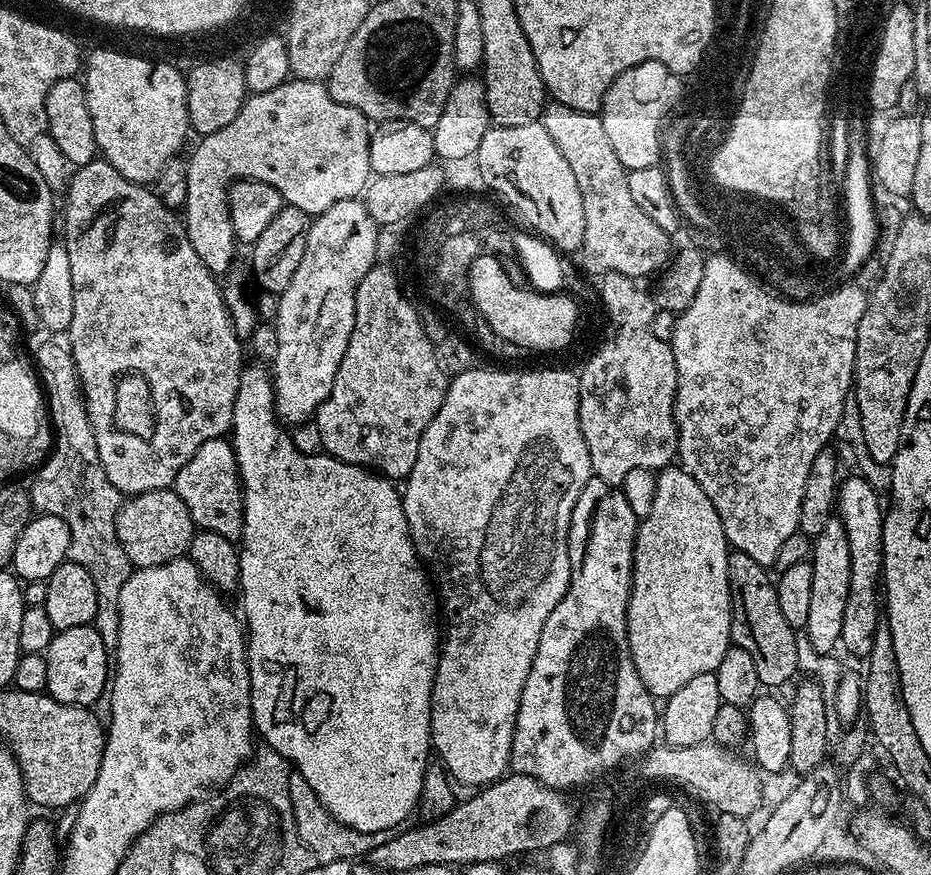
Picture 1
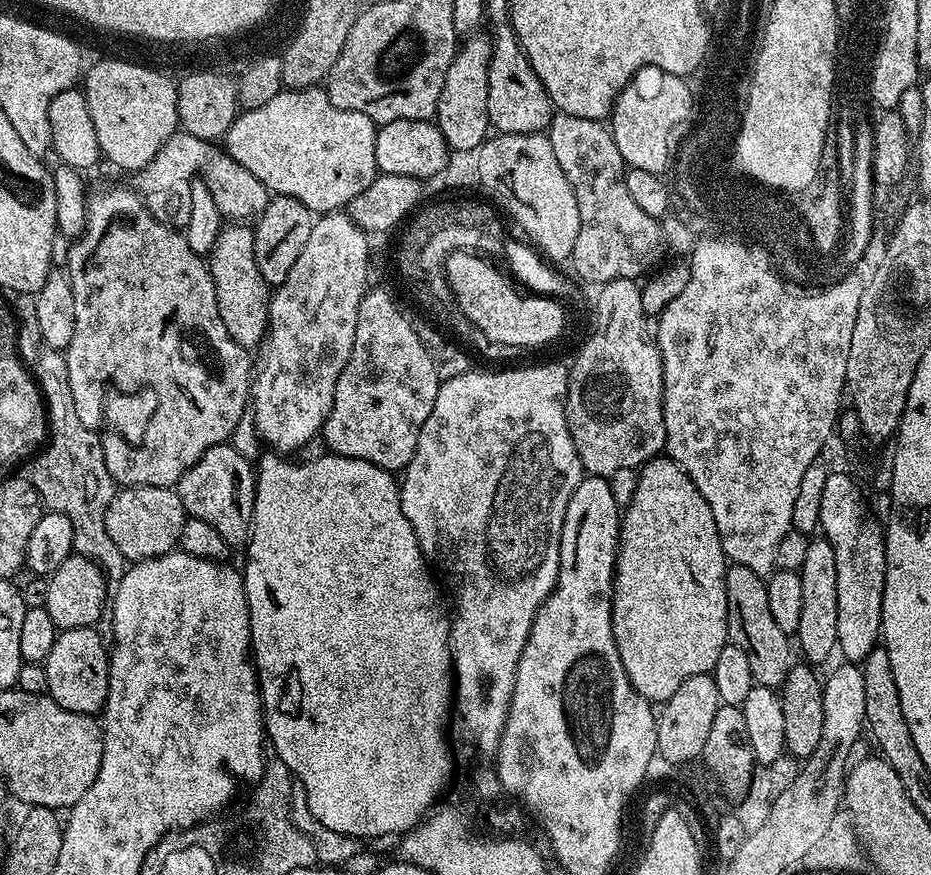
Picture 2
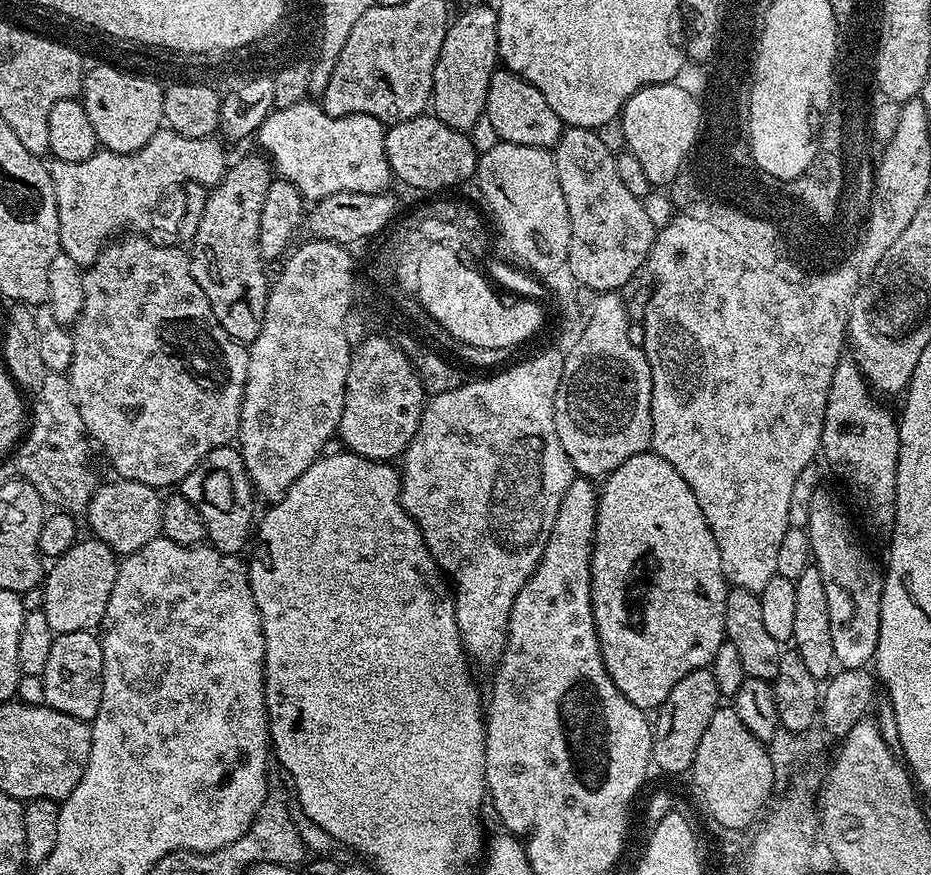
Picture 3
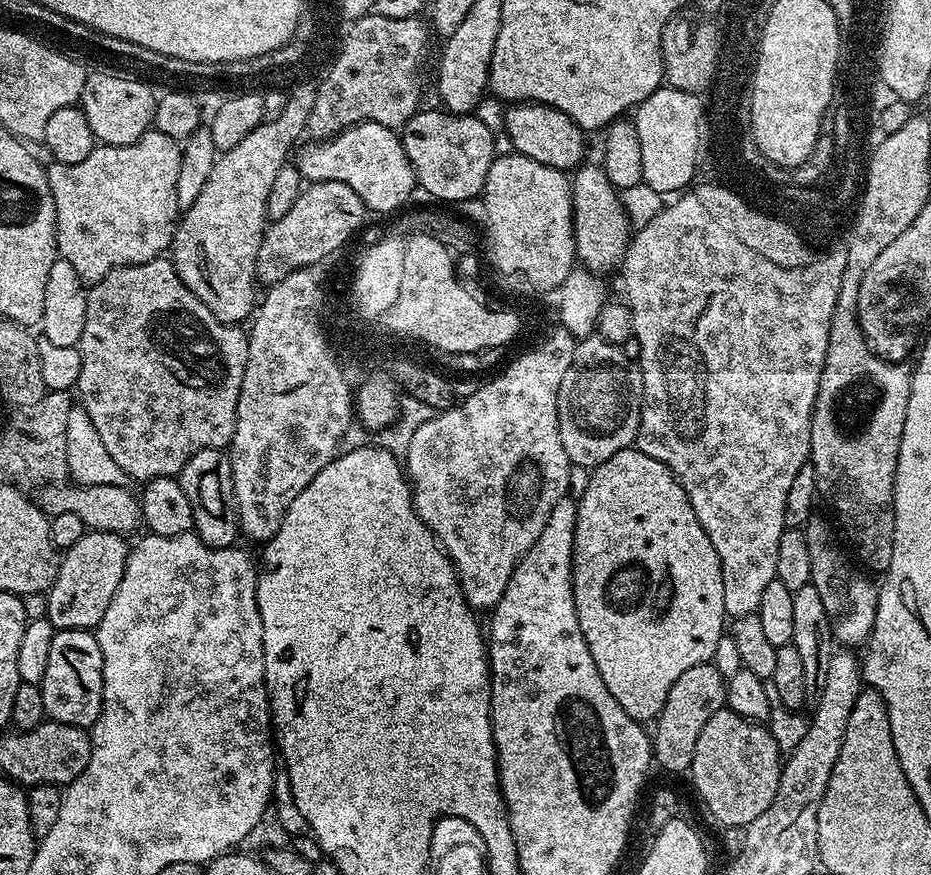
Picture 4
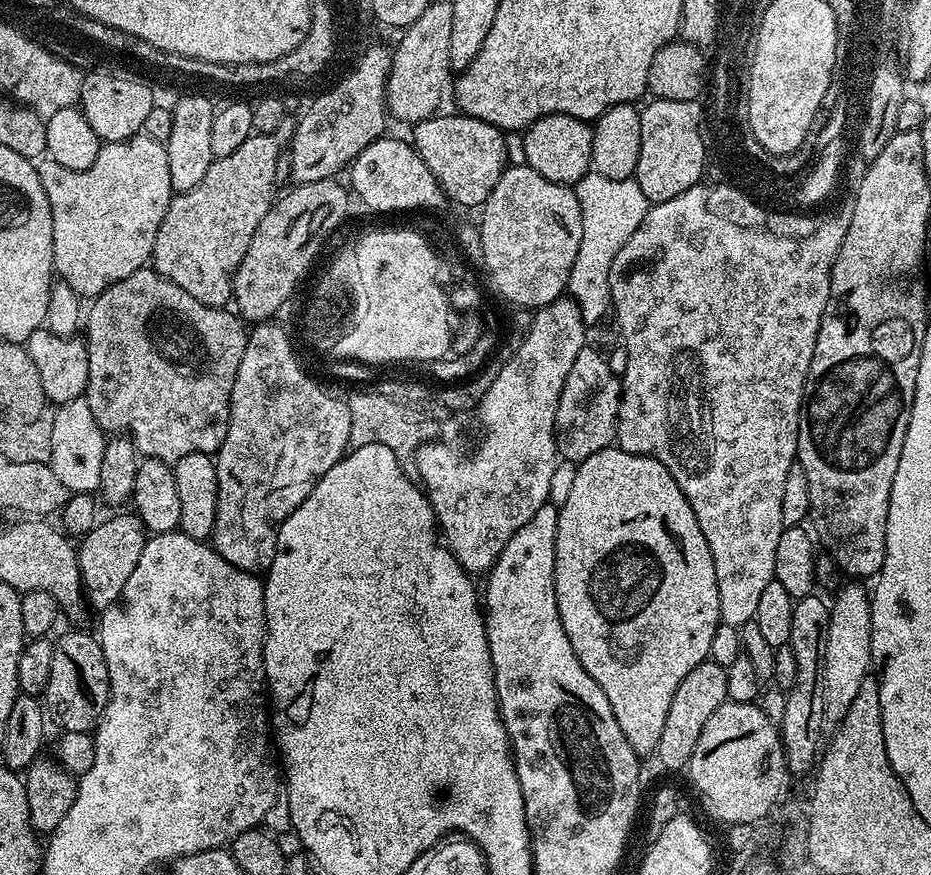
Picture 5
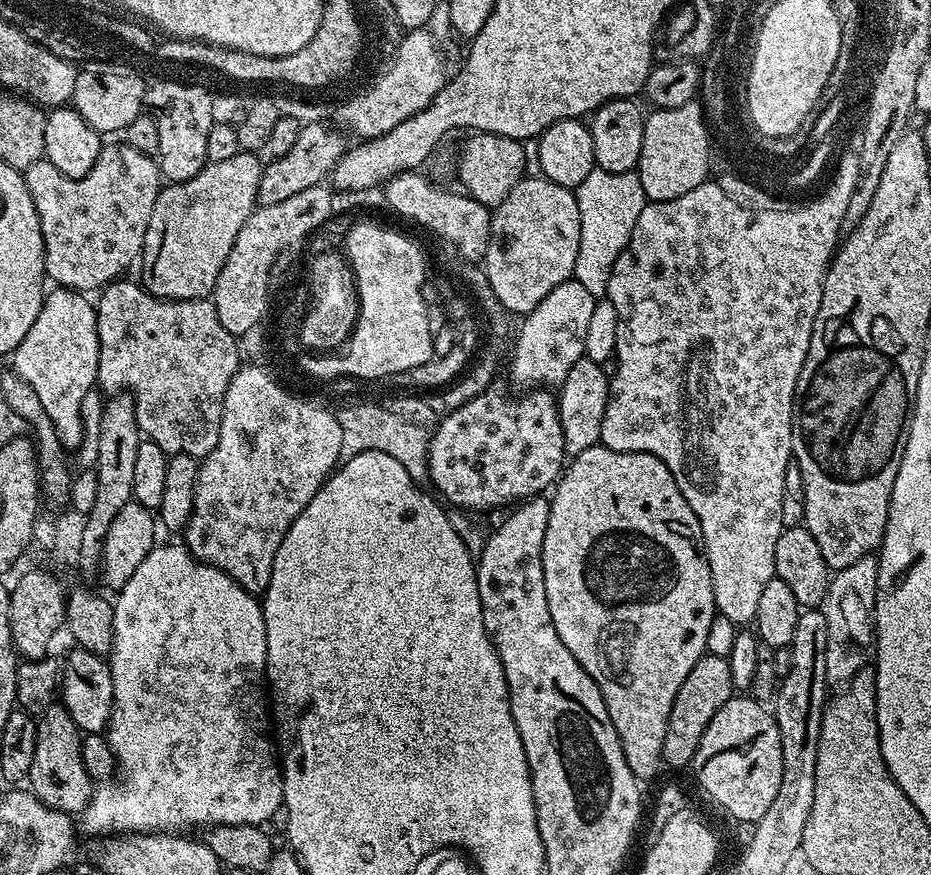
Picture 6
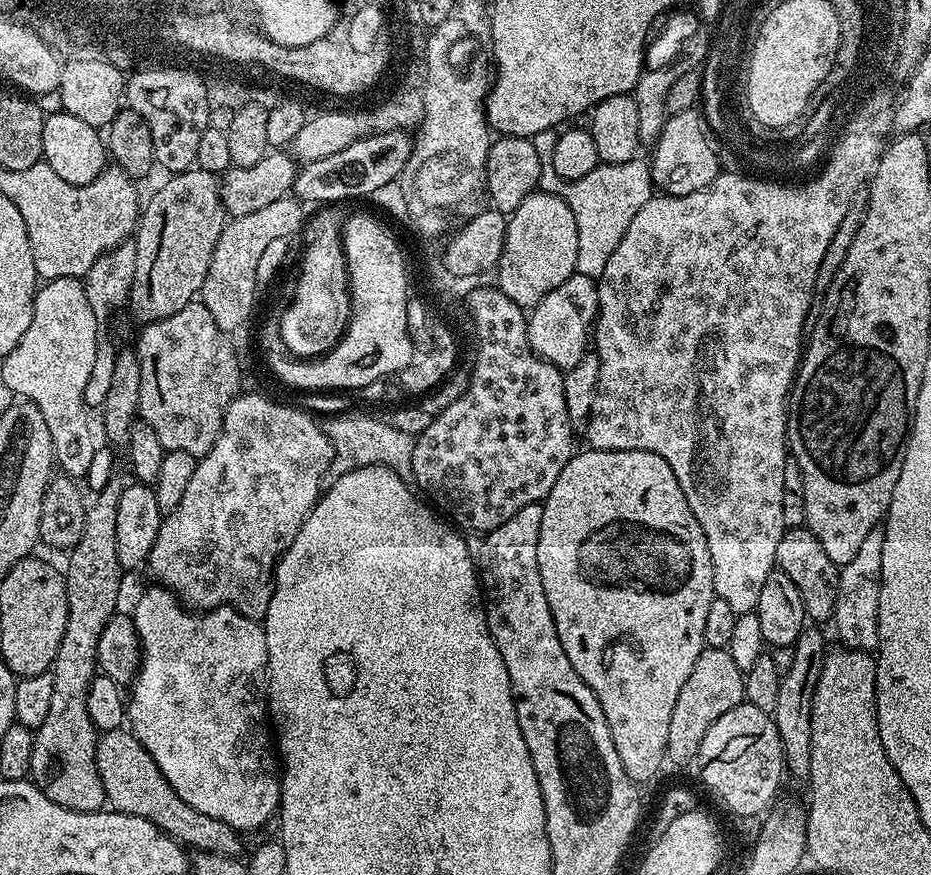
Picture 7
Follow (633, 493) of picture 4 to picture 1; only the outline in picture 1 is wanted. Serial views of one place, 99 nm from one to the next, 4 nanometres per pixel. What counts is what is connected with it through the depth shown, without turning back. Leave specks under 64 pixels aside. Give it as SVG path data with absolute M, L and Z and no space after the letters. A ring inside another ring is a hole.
M669 466L659 469L655 473L656 485L652 488L652 505L648 513L643 513L636 530L636 541L634 542L634 562L632 563L632 589L628 599L628 645L634 666L638 670L638 678L642 678L644 689L652 693L653 697L666 698L686 686L690 678L698 674L715 672L718 662L722 662L722 654L732 644L732 591L728 585L728 554L730 545L726 534L722 530L722 518L718 518L718 510L714 510L714 502L706 498L706 490L694 482L694 478L685 468Z

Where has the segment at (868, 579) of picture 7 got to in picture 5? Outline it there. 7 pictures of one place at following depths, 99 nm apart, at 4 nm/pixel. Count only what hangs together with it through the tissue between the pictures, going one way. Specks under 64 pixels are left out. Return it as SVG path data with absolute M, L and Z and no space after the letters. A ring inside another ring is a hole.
M844 582L835 589L836 601L831 601L828 617L830 626L826 634L826 650L822 666L822 718L825 729L835 730L846 718L858 686L870 675L872 668L872 602L869 589L860 582Z

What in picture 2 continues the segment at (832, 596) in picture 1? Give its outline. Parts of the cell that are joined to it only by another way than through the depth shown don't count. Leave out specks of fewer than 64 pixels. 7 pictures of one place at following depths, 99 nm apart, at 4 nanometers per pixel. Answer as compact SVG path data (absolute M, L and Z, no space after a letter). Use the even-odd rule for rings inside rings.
M809 539L806 562L802 562L799 574L802 578L802 618L798 621L794 640L804 651L803 659L813 666L820 666L823 660L831 658L832 652L834 656L838 648L838 566L829 540Z

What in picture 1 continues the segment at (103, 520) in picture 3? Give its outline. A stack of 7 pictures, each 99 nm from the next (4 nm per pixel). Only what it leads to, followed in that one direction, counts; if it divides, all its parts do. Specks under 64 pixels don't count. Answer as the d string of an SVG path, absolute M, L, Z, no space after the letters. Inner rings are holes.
M172 488L150 490L123 501L116 515L116 533L133 569L162 566L185 555L192 541L194 525L190 510Z

